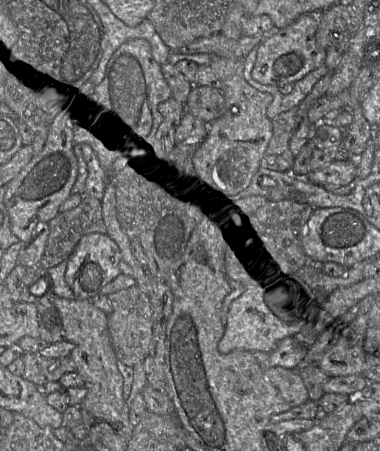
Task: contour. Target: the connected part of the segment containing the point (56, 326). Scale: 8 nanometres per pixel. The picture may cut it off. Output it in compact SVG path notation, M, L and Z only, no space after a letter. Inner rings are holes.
M25 285L20 301L33 303L37 308L39 338L46 341L48 344L53 344L63 339L62 320L54 305L54 297L56 295L52 290L47 291L43 296L37 297L30 293L29 287Z

